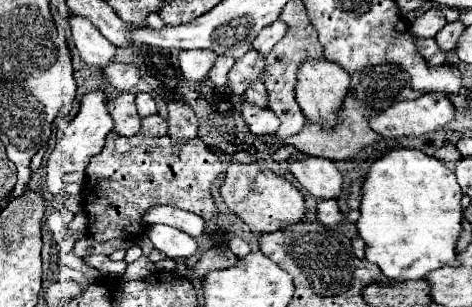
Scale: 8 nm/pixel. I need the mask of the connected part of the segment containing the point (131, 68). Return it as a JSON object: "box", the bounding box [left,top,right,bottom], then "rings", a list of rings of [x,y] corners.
{"box":[104,62,140,90],"rings":[[[114,62],[114,64],[106,66],[104,76],[108,78],[106,86],[112,86],[116,90],[130,90],[140,80],[140,70],[134,64]]]}

